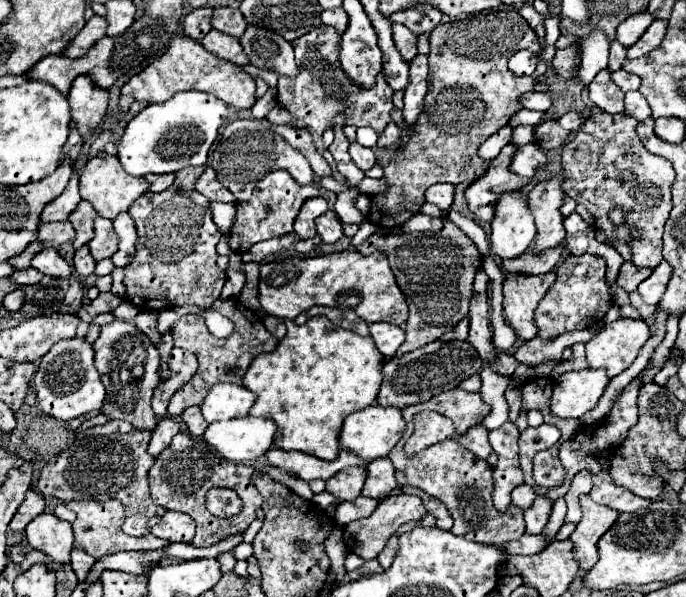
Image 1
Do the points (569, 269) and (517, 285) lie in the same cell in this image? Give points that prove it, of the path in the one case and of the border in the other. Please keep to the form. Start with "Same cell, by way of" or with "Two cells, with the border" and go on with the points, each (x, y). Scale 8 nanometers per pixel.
Two cells, with the border (537, 337), (539, 330), (534, 320), (535, 311), (542, 298), (544, 298), (556, 281), (557, 276), (555, 272)

